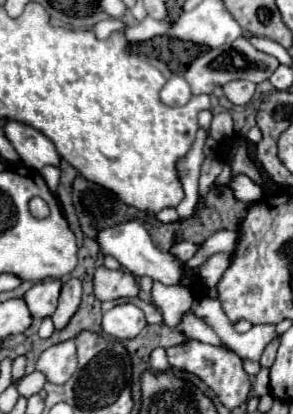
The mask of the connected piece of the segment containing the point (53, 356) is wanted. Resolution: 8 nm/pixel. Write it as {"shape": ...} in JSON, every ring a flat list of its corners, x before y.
{"shape":[[63,341,49,349,45,349,35,365,37,371,41,371,49,383,63,385,77,369,77,353,75,353,75,341]]}

